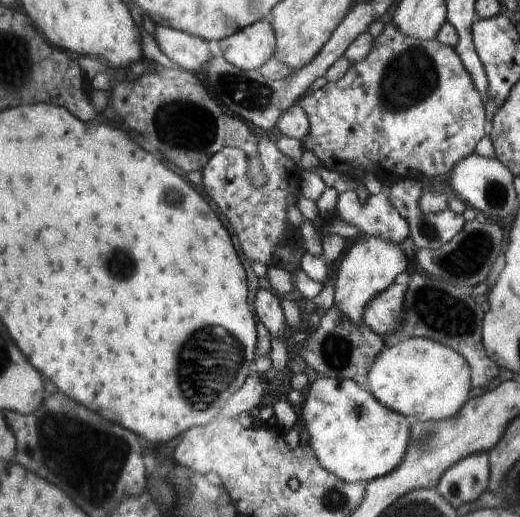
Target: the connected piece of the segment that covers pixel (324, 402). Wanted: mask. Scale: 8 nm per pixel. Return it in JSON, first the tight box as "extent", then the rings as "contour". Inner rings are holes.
{"extent":[298,377,413,483],"contour":[[[329,377],[318,378],[298,398],[304,405],[299,428],[308,430],[308,443],[312,446],[320,466],[324,466],[340,480],[368,483],[391,474],[403,462],[410,444],[413,421],[378,402],[356,382]]]}

